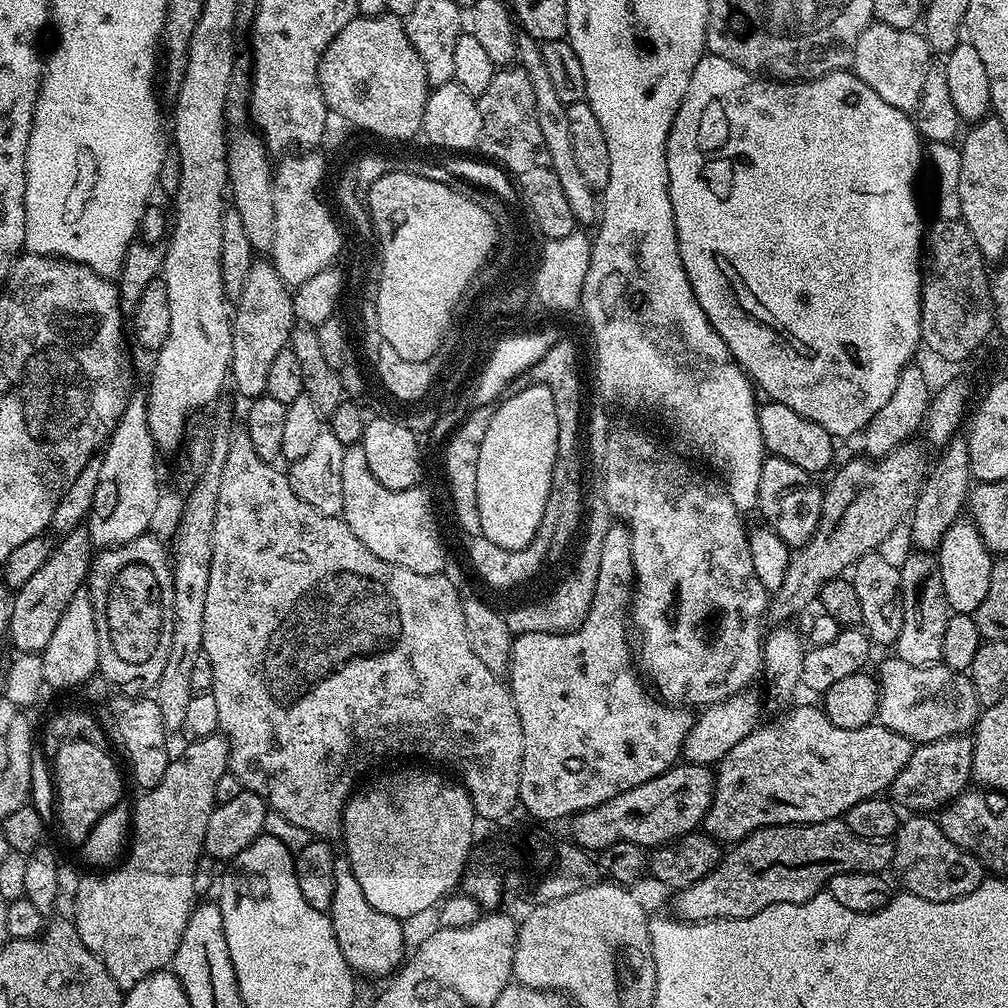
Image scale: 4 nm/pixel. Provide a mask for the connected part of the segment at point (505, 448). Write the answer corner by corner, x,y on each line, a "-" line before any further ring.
523,385
512,394
516,400
512,404
495,405
490,426
486,426
486,438
482,438
482,450
478,450
478,518
480,519
480,535
485,536
497,546
505,547
506,550
521,551
538,534
539,524
543,520
543,514
547,506
547,498
551,494
552,471
555,459
552,457
552,448
556,448
556,416
552,416
552,396
544,392
544,388
529,388

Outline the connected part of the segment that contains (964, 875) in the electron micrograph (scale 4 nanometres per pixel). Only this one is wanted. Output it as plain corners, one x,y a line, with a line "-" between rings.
912,814
901,823
892,846
891,871
900,875
899,887
930,902
950,902
970,894
986,878
986,869
977,856
963,852
942,834
939,823
928,814

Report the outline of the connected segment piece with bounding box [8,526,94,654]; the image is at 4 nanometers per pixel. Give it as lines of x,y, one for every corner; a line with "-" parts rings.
81,526
72,532
65,532
59,540
48,560
42,562
38,570
34,570
30,582
23,584
12,596
8,640
16,647
17,653
43,653
46,642
50,642
58,626
58,618
62,618
66,606
70,606
70,598
74,598
85,587
88,571
92,569
94,545
87,527

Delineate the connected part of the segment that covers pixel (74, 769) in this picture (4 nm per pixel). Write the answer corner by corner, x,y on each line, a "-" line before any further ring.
75,740
62,746
54,754
56,760
56,788
60,791
60,820
74,827
91,826
122,800
120,791
124,780
112,761
108,748
90,746
90,742

